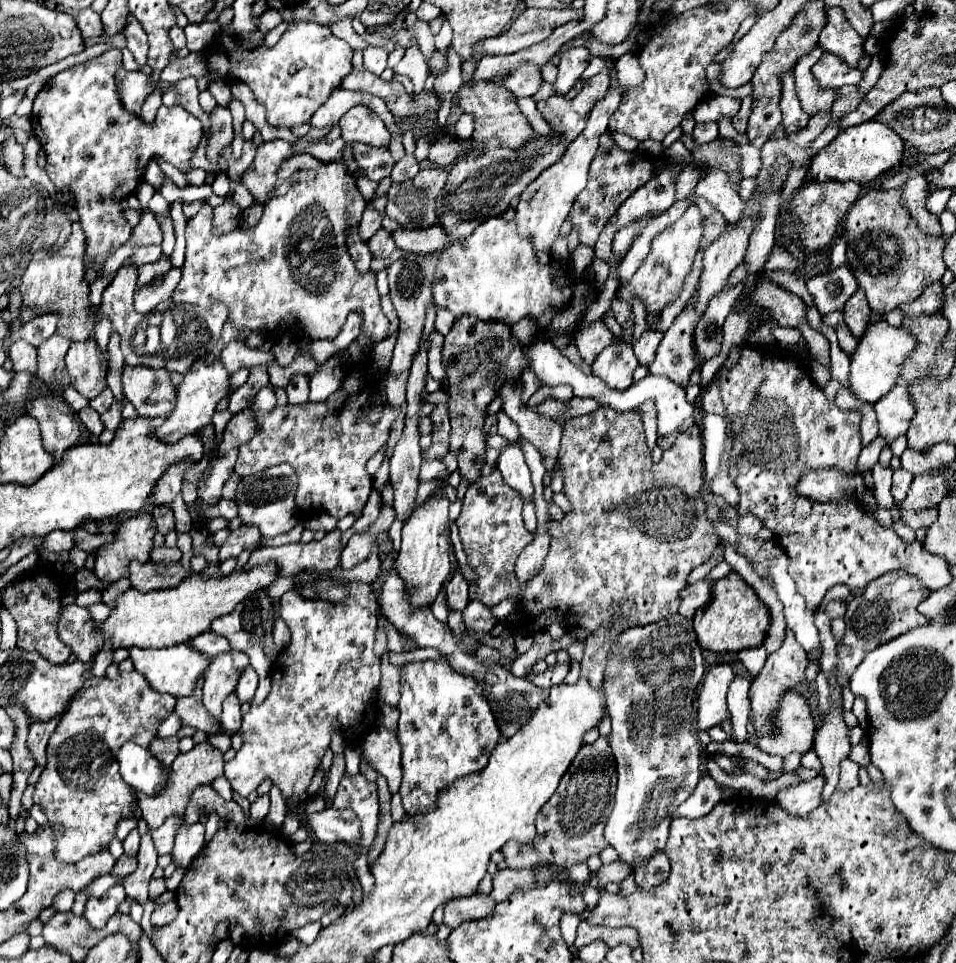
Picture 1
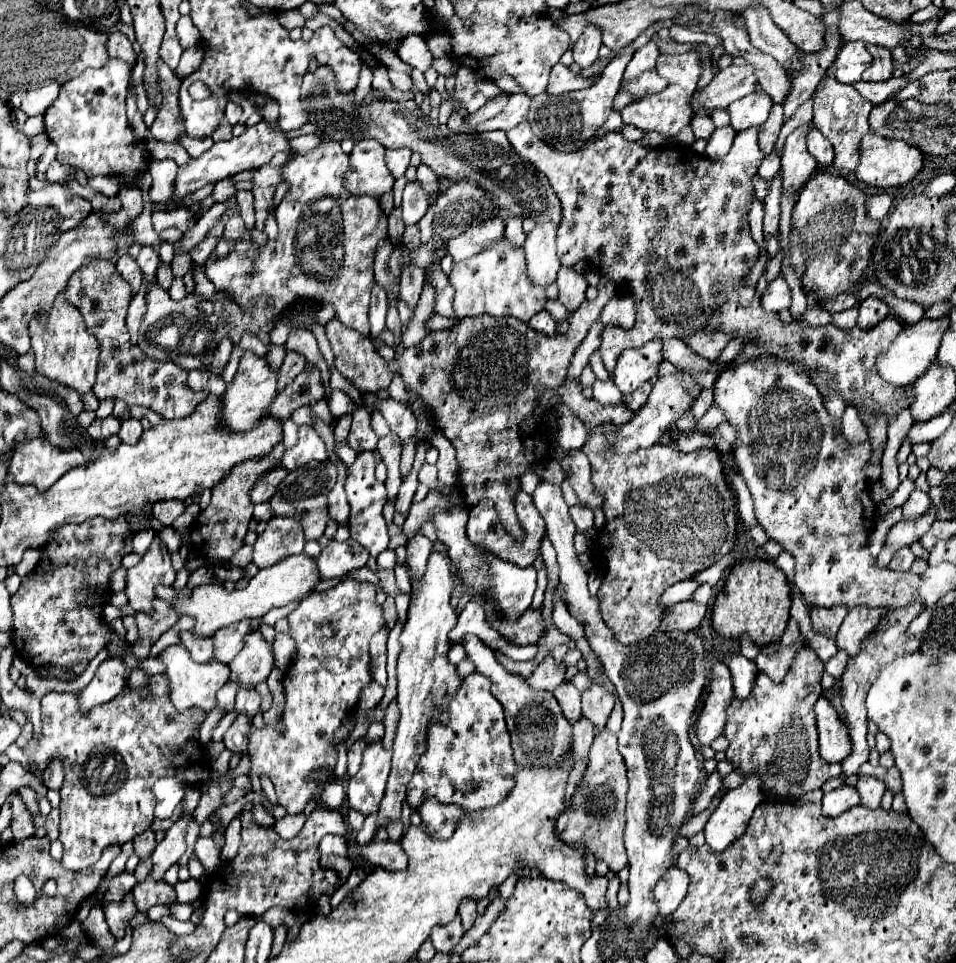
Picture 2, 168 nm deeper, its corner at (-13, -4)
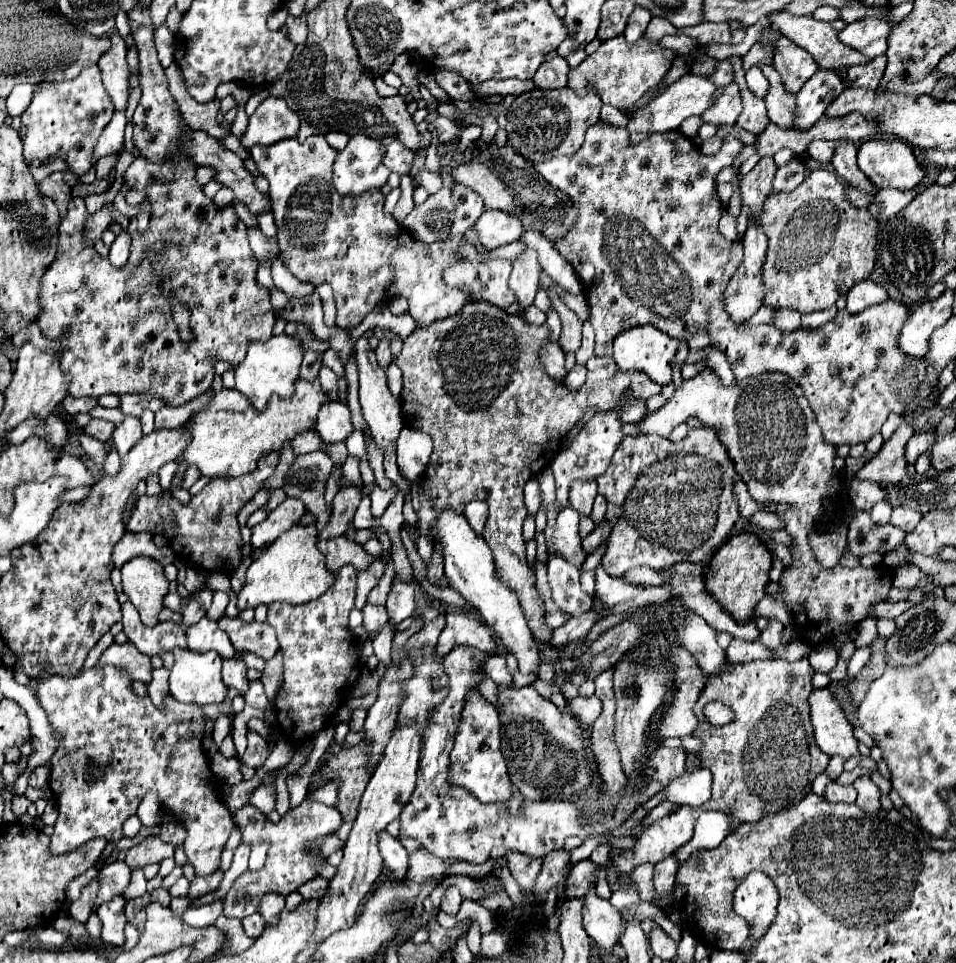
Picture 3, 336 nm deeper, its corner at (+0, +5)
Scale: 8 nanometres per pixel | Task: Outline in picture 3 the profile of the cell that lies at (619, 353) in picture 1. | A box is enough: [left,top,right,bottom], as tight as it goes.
[614,325,680,385]

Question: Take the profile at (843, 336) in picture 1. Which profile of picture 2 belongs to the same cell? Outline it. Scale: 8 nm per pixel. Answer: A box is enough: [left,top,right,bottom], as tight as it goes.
[833,308,857,328]

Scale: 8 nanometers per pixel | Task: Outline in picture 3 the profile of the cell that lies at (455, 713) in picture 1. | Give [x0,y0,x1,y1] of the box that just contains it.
[450,691,514,803]

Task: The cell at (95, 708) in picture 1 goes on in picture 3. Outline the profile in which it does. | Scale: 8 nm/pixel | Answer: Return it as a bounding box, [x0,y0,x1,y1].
[36,665,232,877]

